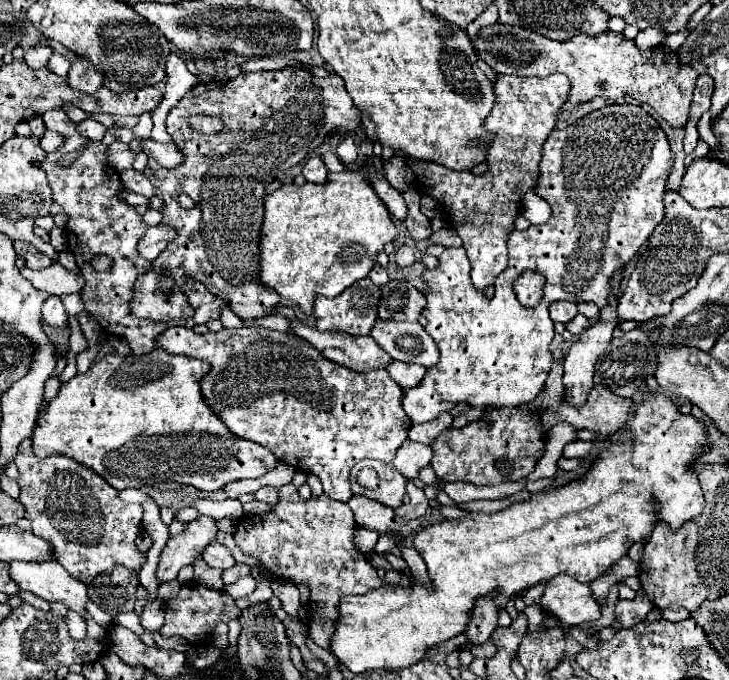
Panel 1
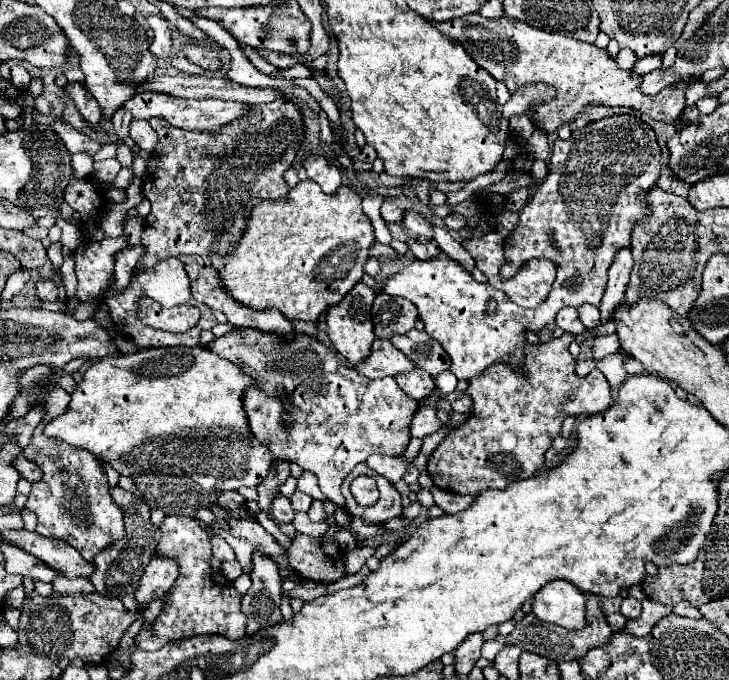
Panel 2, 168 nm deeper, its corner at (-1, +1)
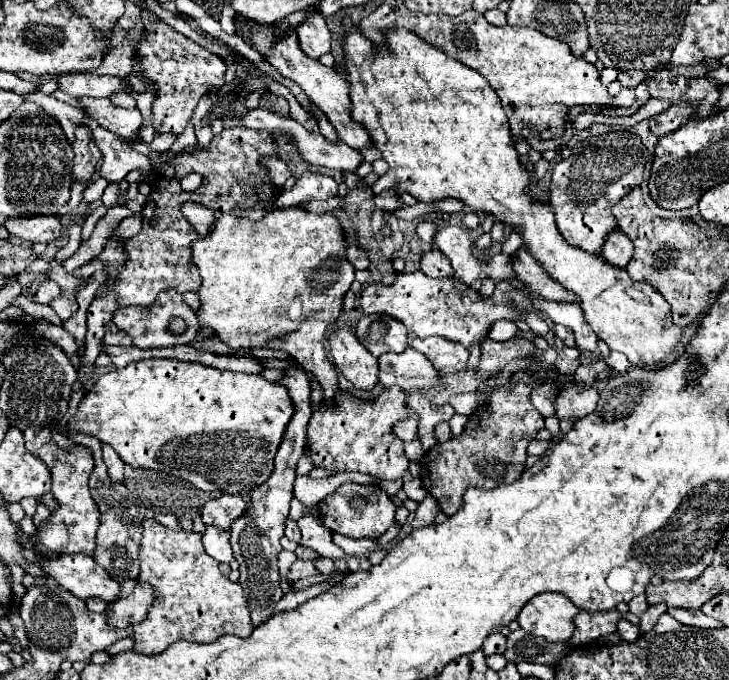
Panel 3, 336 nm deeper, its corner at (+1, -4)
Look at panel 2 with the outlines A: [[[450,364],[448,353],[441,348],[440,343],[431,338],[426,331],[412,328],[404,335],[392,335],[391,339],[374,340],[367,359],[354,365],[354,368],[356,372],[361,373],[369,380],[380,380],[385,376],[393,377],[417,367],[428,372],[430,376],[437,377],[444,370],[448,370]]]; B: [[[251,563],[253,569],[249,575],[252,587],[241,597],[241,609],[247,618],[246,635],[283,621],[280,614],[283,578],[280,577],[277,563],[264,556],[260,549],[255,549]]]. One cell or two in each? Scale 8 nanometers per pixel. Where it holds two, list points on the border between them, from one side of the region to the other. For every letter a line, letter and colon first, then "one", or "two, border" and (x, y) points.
A: two, border (390, 339), (389, 341), (416, 367)
B: one

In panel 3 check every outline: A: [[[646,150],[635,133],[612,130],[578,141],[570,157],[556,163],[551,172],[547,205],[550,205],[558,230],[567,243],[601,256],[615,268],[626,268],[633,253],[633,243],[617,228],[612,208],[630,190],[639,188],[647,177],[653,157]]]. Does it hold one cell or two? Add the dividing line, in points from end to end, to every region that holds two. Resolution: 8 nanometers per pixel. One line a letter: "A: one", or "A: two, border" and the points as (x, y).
A: two, border (617, 228), (614, 228), (605, 237), (604, 243), (601, 246), (601, 255)

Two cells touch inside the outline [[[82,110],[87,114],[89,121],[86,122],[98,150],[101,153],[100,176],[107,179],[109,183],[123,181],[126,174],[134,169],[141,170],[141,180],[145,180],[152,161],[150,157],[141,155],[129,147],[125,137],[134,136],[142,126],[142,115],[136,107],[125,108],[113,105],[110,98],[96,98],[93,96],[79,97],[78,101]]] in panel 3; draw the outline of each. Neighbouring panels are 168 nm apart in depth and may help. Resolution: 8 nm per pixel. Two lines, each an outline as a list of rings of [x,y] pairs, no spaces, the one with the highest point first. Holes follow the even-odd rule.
[[[93,96],[79,97],[77,102],[88,119],[123,139],[134,136],[142,126],[143,118],[136,107],[119,107],[113,105],[110,98]]]
[[[94,121],[86,122],[98,150],[101,153],[100,176],[109,183],[123,181],[126,174],[134,169],[141,170],[141,180],[145,180],[152,161],[150,157],[141,155],[129,147],[125,140],[108,129],[97,125]]]

